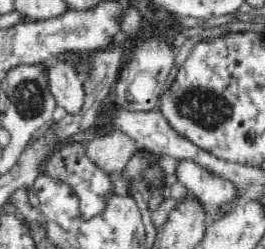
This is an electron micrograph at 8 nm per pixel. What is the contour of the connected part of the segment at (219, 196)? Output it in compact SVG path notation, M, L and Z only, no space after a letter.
M179 160L175 172L177 180L208 208L217 209L237 196L235 184L195 161Z

